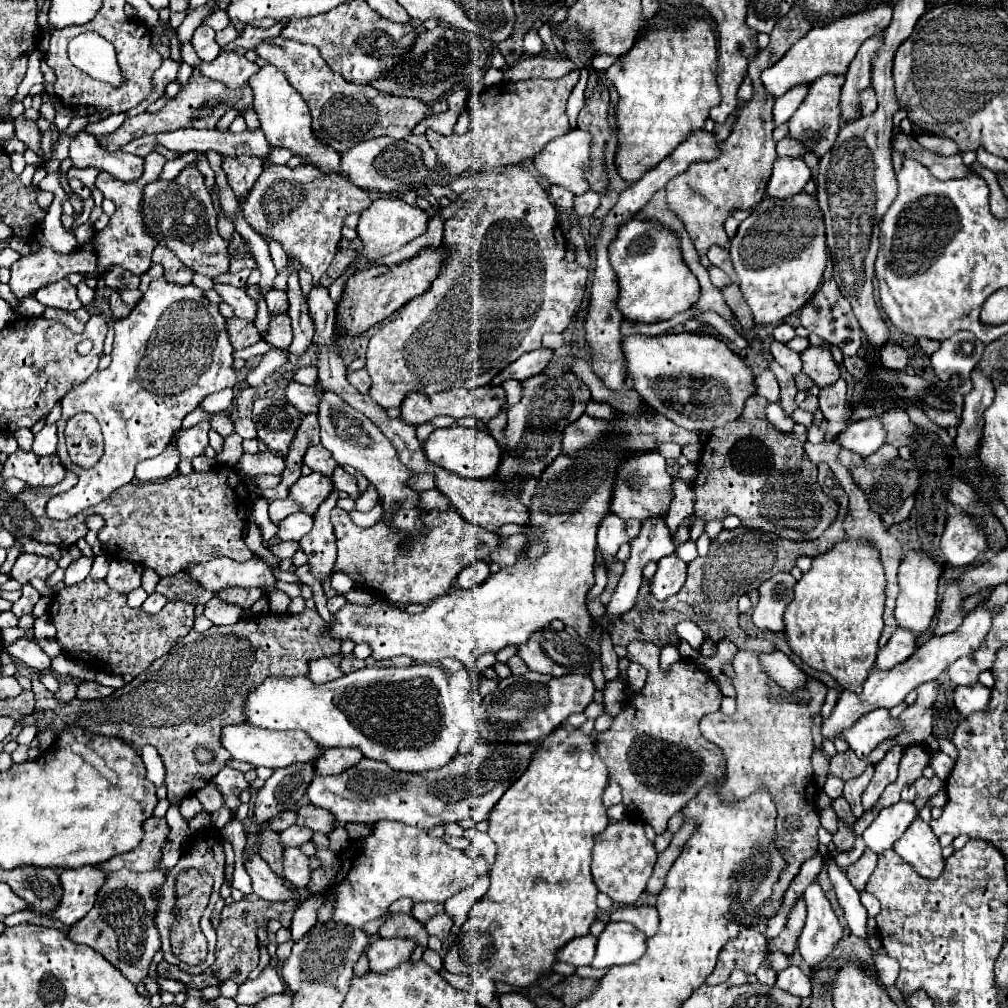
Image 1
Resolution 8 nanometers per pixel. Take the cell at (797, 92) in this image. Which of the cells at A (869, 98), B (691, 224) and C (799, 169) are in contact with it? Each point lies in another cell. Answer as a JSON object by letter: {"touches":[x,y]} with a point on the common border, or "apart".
{"A":"apart","B":{"touches":[772,112]},"C":"apart"}

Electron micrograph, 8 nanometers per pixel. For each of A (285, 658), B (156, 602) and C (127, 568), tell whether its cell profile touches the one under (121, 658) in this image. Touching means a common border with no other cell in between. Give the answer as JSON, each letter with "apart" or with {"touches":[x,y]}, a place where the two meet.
{"A":{"touches":[165,654]},"B":{"touches":[153,613]},"C":{"touches":[114,589]}}

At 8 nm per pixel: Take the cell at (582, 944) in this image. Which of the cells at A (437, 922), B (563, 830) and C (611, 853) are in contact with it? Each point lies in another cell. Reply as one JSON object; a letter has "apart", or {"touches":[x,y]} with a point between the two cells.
{"A":"apart","B":{"touches":[569,941]},"C":"apart"}

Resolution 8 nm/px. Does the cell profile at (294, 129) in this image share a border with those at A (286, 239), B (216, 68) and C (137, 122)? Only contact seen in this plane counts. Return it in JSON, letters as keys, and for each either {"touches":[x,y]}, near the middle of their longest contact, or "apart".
{"A":{"touches":[319,169]},"B":{"touches":[254,73]},"C":{"touches":[253,93]}}

